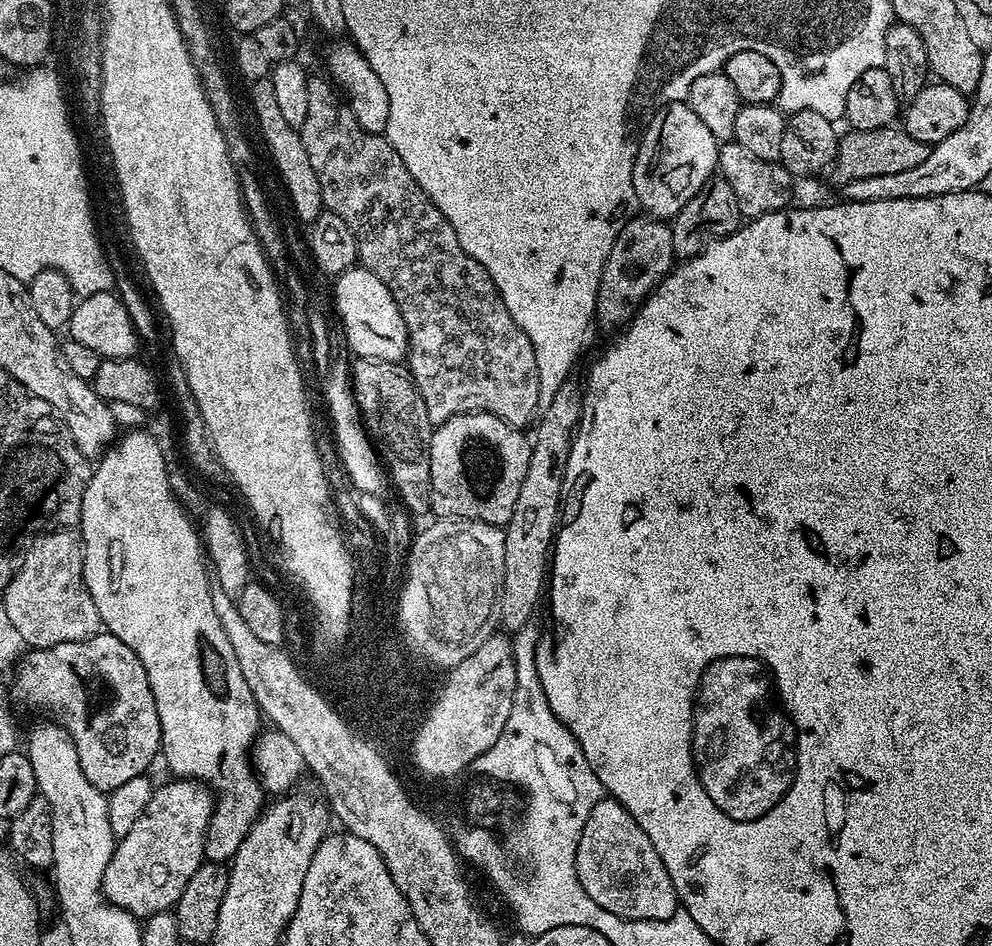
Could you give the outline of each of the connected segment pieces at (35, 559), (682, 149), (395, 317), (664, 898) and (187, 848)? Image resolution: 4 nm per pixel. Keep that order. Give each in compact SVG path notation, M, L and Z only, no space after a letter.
M70 528L49 530L23 549L2 599L7 615L29 649L85 640L102 628L98 606L94 606L84 581L84 542L79 531Z
M686 102L669 104L663 110L657 111L655 115L647 121L646 127L640 138L638 154L634 158L634 194L637 205L647 215L655 216L657 220L665 222L671 221L702 190L702 186L713 179L718 165L716 159L720 153L718 141L714 134L710 134L710 129L694 114L694 110Z
M363 266L347 269L335 277L334 284L334 302L336 298L336 312L340 315L338 324L345 334L349 353L361 360L403 361L408 355L408 327L391 290Z
M605 798L590 810L591 819L584 830L584 841L580 848L580 874L588 892L602 902L605 908L621 915L626 920L668 920L678 911L678 901L674 882L662 862L658 858L658 850L654 850L654 842L646 838L642 826L634 822L632 815L618 801Z
M191 778L169 781L153 791L130 834L117 839L110 866L106 866L104 898L137 918L175 909L186 884L205 861L204 835L212 817L213 793Z

